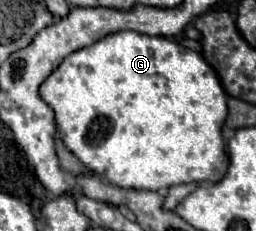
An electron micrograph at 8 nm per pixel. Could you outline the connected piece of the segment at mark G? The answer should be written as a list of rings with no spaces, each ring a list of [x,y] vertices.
[[[124,30],[118,34],[110,34],[108,38],[92,44],[90,48],[78,50],[64,58],[64,62],[46,78],[46,82],[40,86],[40,96],[54,108],[56,114],[56,126],[58,132],[64,134],[64,144],[86,164],[94,174],[106,176],[112,184],[122,188],[136,188],[136,190],[160,190],[170,188],[176,184],[188,184],[188,182],[218,182],[224,178],[224,138],[222,138],[222,126],[228,114],[226,106],[226,92],[222,86],[218,86],[218,74],[208,66],[208,62],[194,50],[186,50],[180,44],[166,40],[162,36],[144,36],[132,30]]]

